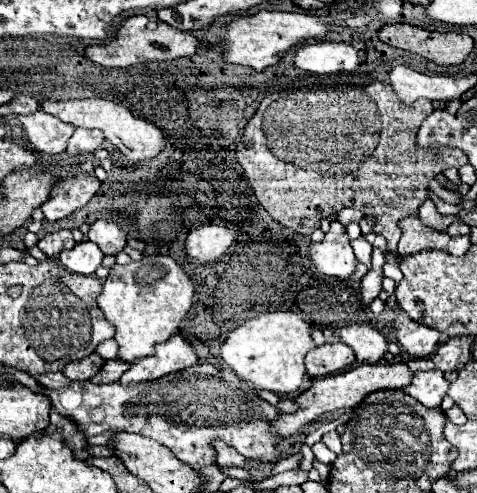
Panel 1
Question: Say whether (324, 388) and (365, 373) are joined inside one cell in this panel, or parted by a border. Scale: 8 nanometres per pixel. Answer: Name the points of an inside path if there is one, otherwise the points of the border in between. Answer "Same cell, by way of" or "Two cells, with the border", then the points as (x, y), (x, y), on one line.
Same cell, by way of (332, 392), (355, 373)

